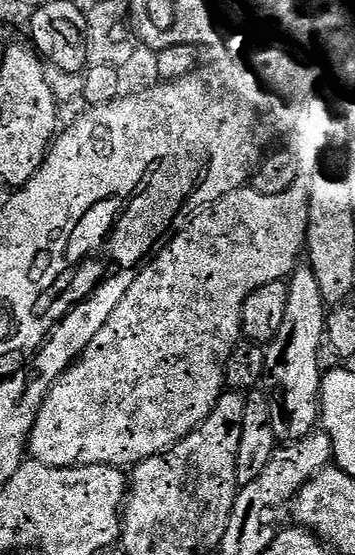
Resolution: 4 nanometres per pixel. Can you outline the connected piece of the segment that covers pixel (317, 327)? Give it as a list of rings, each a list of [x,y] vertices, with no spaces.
[[[300,265],[290,275],[284,319],[275,338],[266,347],[263,359],[261,386],[270,406],[272,431],[280,443],[300,442],[320,421],[320,386],[324,371],[319,370],[319,345],[322,347],[325,342],[328,313],[317,276],[310,265]]]

